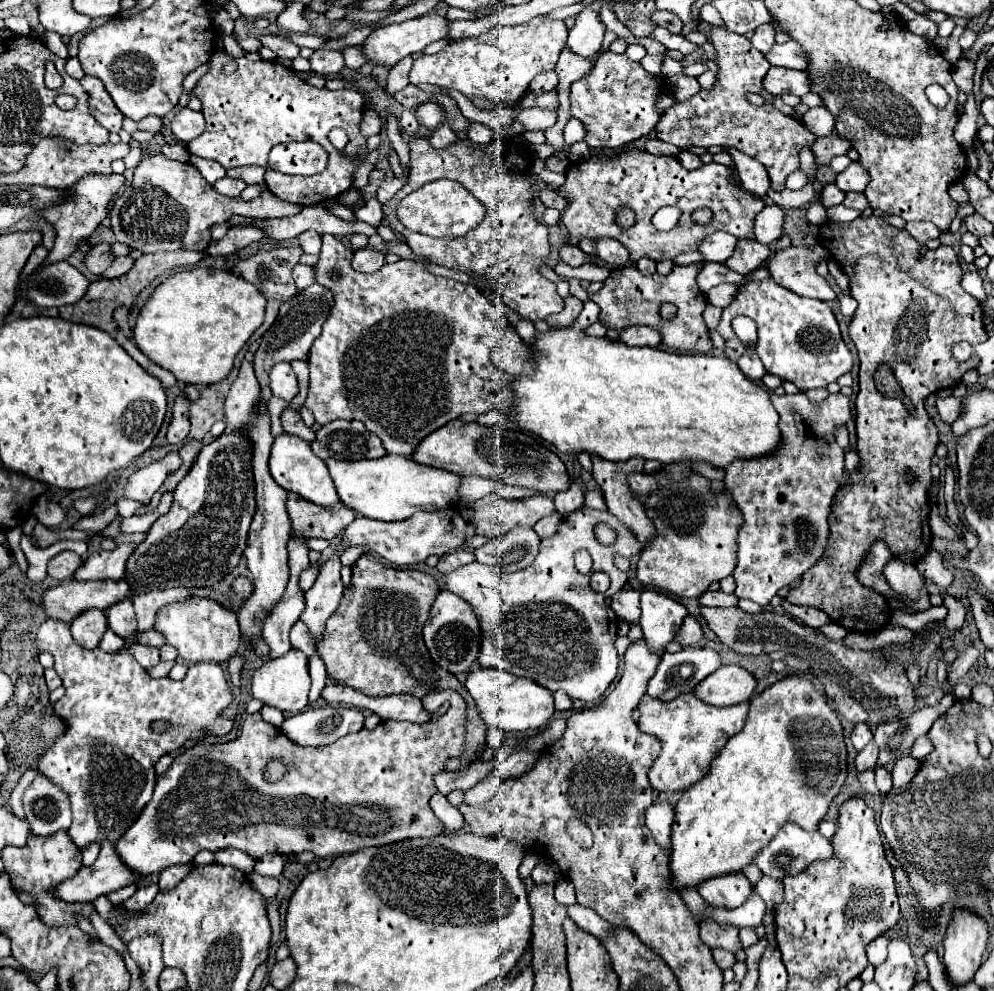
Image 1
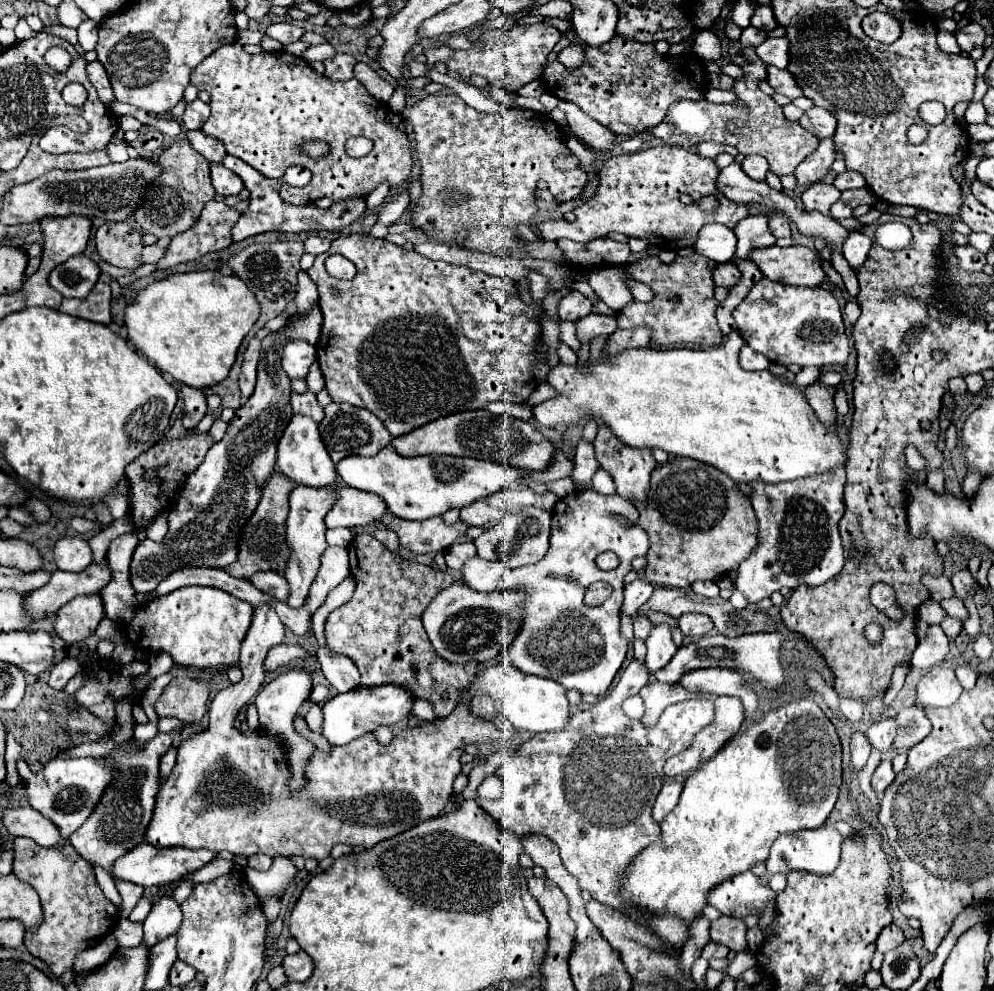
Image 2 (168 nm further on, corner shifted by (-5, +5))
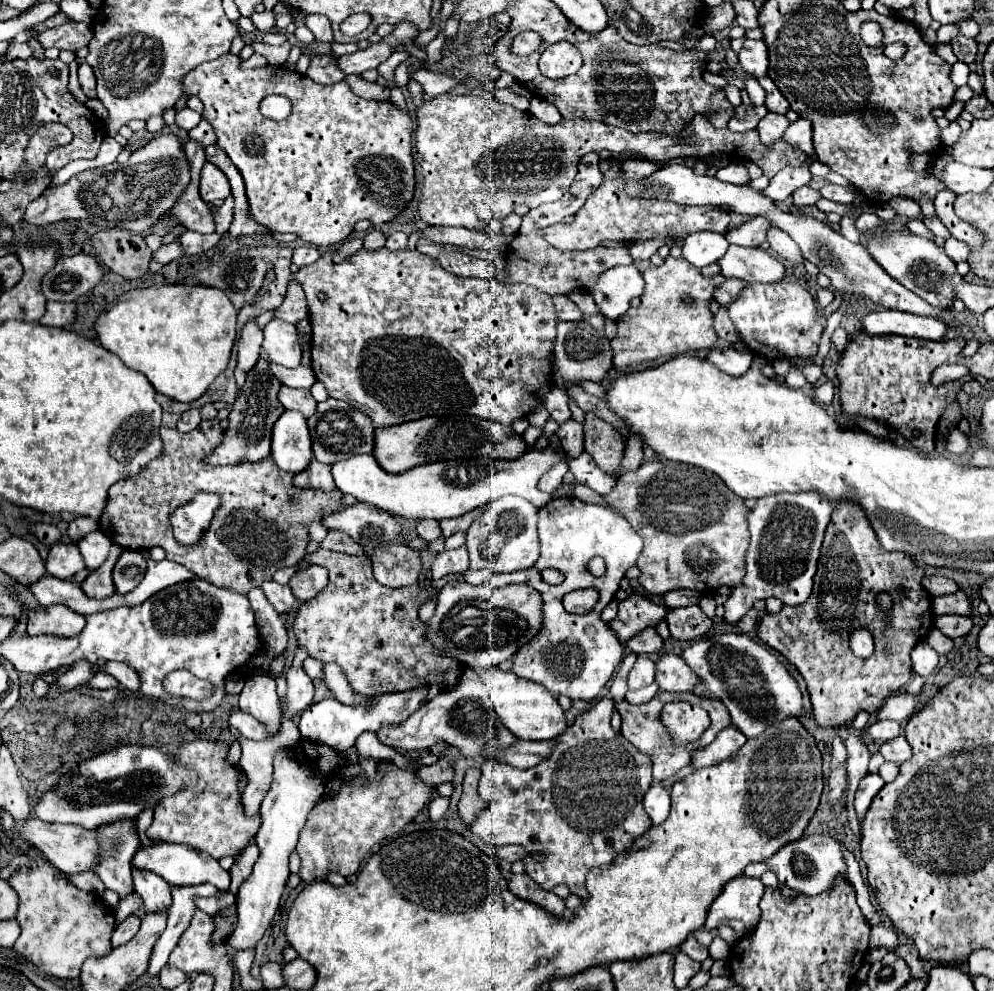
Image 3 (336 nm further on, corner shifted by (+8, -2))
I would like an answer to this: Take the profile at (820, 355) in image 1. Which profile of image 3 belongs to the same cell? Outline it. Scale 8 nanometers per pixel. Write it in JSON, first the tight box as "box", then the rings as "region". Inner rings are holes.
{"box":[728,283,824,359],"region":[[[748,283],[730,303],[728,313],[740,333],[742,343],[764,359],[814,357],[818,353],[824,325],[818,317],[818,307],[812,293],[796,283]]]}

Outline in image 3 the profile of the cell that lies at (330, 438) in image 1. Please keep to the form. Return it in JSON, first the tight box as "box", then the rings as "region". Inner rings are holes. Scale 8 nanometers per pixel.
{"box":[308,399,374,465],"region":[[[326,399],[324,403],[318,403],[318,411],[308,419],[308,429],[312,435],[314,457],[320,463],[332,465],[336,461],[374,451],[374,427],[370,419],[366,419],[362,411],[354,411],[354,407],[350,407],[346,401]]]}

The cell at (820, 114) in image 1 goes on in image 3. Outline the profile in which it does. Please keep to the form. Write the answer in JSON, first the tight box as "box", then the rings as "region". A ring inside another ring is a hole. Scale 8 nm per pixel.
{"box":[782,117,814,155],"region":[[[800,117],[798,121],[794,121],[782,135],[782,139],[798,149],[802,149],[804,153],[810,155],[810,151],[814,151],[812,147],[812,121]]]}

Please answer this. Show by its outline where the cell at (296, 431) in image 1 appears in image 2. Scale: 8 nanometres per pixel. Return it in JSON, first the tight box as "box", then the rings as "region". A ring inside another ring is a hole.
{"box":[291,392,325,422],"region":[[[293,392],[293,394],[291,394],[291,406],[293,406],[293,414],[311,416],[315,422],[321,422],[323,416],[325,416],[325,412],[323,412],[323,408],[319,406],[317,396],[315,396],[313,392],[303,392],[303,394]]]}

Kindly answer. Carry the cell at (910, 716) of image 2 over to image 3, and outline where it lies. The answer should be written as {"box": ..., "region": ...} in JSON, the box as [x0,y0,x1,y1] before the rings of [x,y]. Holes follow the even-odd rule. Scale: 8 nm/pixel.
{"box":[880,735,912,765],"region":[[[898,735],[898,737],[894,737],[890,743],[884,743],[884,745],[880,747],[880,753],[884,755],[886,761],[892,761],[892,763],[900,765],[900,763],[904,763],[906,759],[910,759],[912,747],[908,745],[908,741],[906,741],[904,735]]]}

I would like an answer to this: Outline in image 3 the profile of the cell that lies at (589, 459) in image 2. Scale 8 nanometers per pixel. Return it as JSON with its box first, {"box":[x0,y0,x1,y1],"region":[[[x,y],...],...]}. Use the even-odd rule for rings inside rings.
{"box":[556,419,584,459],"region":[[[574,419],[560,425],[560,429],[556,433],[562,441],[562,447],[564,447],[568,459],[574,459],[584,451],[584,447],[582,447],[582,425],[574,423]]]}

